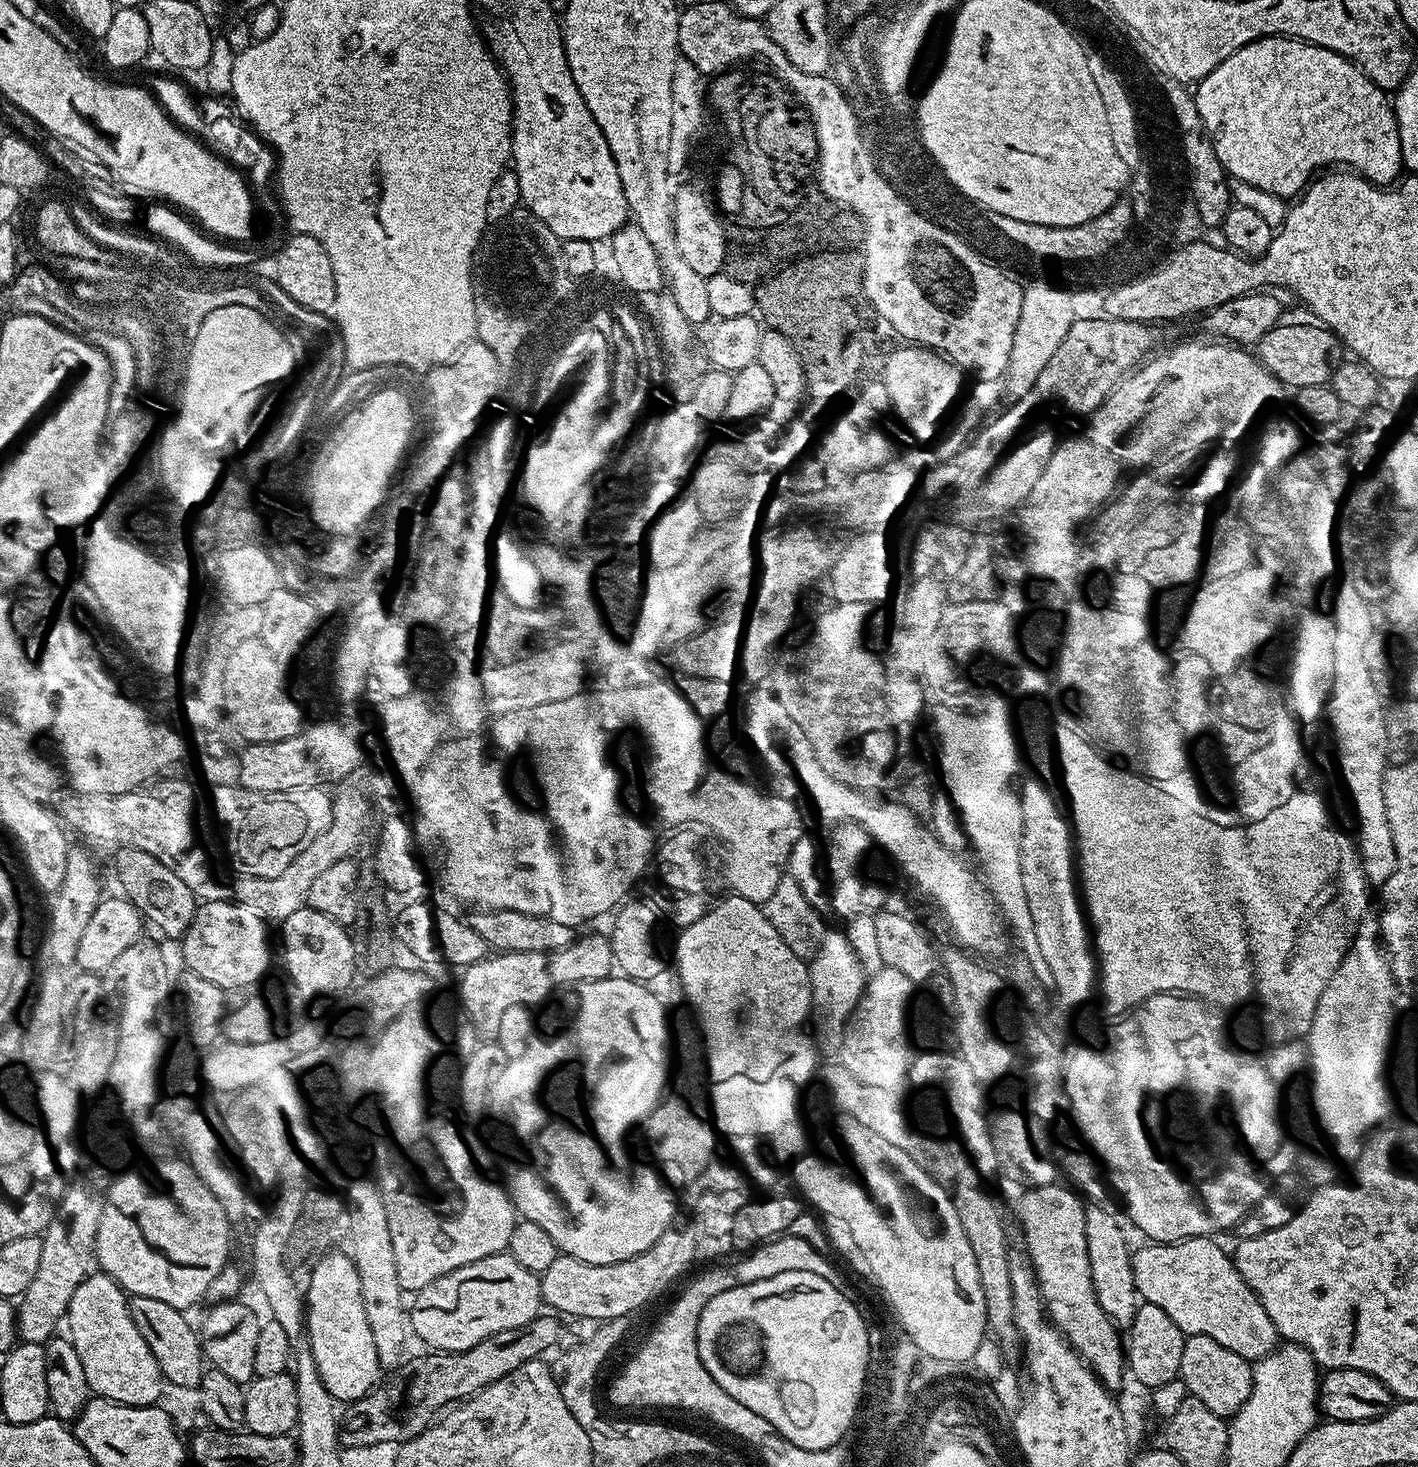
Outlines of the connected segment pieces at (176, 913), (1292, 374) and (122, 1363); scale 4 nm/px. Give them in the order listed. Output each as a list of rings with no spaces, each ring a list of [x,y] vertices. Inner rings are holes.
[[[116,848],[116,876],[120,879],[119,890],[123,898],[132,903],[147,923],[153,924],[158,931],[170,939],[179,941],[190,926],[198,907],[196,896],[158,858],[150,858],[150,854],[140,852],[137,848]]]
[[[1279,322],[1262,334],[1254,345],[1260,365],[1276,380],[1284,383],[1285,389],[1295,390],[1302,386],[1327,385],[1334,367],[1332,351],[1338,348],[1333,332],[1319,323],[1285,324]]]
[[[89,1275],[76,1287],[66,1313],[68,1336],[72,1339],[71,1347],[81,1359],[88,1387],[97,1397],[113,1400],[116,1404],[127,1404],[129,1408],[146,1408],[155,1405],[159,1401],[156,1399],[160,1396],[160,1384],[162,1385],[158,1362],[150,1346],[146,1346],[140,1331],[134,1326],[130,1304],[124,1289],[111,1276],[99,1275]]]

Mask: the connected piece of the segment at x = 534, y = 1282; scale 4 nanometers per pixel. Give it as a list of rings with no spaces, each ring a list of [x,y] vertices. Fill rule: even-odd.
[[[507,1254],[499,1256],[487,1256],[481,1260],[470,1262],[461,1268],[455,1268],[450,1274],[439,1276],[434,1282],[430,1282],[425,1288],[421,1288],[415,1293],[412,1306],[410,1304],[410,1328],[412,1324],[412,1332],[420,1340],[425,1340],[429,1344],[429,1349],[438,1352],[465,1352],[474,1346],[478,1346],[484,1340],[491,1340],[494,1334],[505,1332],[506,1330],[514,1330],[515,1328],[524,1328],[530,1321],[536,1319],[542,1312],[542,1301],[540,1299],[540,1281],[537,1273],[526,1270],[518,1262],[514,1262],[514,1258]]]

